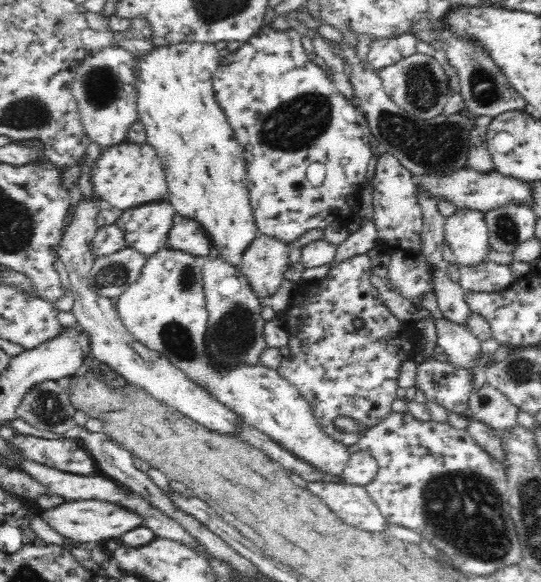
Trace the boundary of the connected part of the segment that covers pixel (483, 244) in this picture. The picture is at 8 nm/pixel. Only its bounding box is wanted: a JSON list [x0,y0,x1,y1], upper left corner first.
[444,208,491,266]

